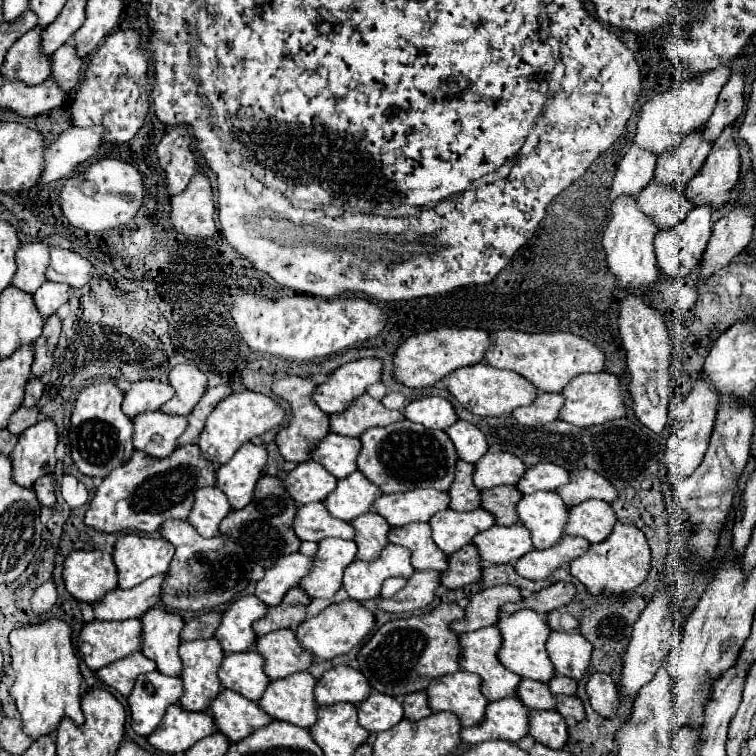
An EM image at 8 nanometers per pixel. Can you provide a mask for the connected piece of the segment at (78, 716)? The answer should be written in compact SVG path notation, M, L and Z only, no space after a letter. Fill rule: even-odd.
M46 619L42 623L28 623L24 627L16 627L10 633L10 657L12 657L12 669L14 669L14 685L10 687L10 695L16 701L16 707L20 711L20 719L24 725L24 731L30 733L32 739L40 735L54 733L62 717L70 717L74 723L84 723L84 713L80 707L80 663L78 655L72 643L72 627L64 619Z

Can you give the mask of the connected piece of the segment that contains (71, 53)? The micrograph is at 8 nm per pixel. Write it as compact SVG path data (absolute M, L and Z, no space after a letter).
M66 43L60 49L56 49L56 53L52 55L52 61L54 61L52 75L60 81L60 85L64 85L66 91L72 91L80 83L84 57L76 53L76 45Z

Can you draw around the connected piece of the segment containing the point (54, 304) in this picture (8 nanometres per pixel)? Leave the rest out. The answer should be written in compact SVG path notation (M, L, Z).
M46 281L44 285L40 285L40 289L36 289L34 293L34 301L36 307L40 309L42 317L50 317L52 313L58 311L60 305L68 303L70 295L68 295L68 285L66 283L54 283L54 281Z

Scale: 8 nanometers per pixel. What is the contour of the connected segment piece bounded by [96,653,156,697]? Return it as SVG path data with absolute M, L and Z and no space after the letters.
M134 653L132 657L124 657L120 663L112 663L100 671L96 671L98 679L102 679L106 685L120 691L124 697L128 697L134 689L134 683L138 675L144 675L148 671L156 671L156 663L142 653Z

